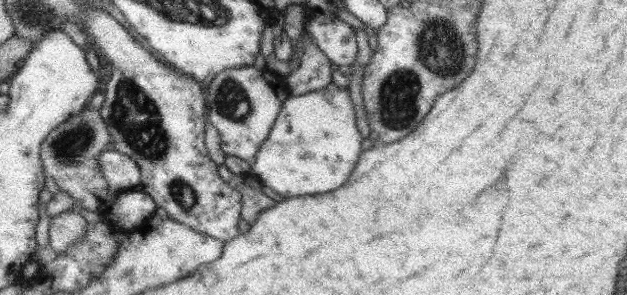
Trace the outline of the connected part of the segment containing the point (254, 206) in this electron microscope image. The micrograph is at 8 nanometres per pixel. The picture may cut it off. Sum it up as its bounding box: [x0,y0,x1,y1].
[218,164,276,223]

